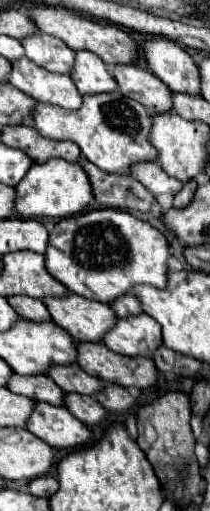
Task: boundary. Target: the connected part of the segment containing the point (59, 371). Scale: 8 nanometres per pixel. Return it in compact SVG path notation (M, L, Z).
M73 364L73 366L53 366L53 368L49 368L47 374L55 380L55 384L63 392L95 396L97 392L101 392L105 388L105 382L85 374L81 370L81 366L77 366L77 364Z

